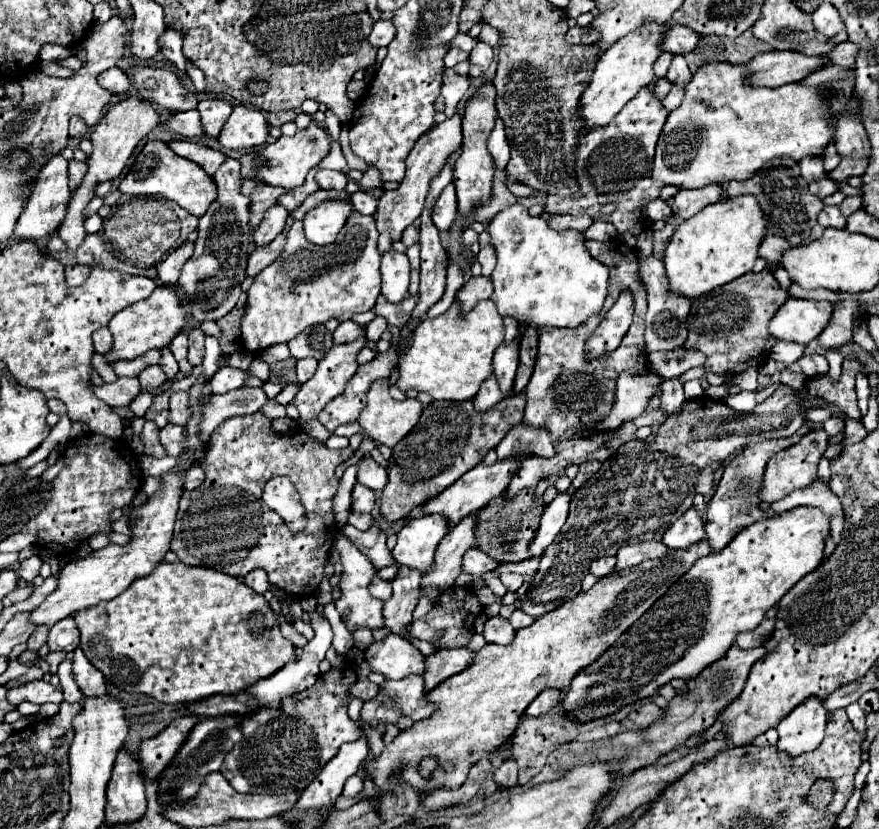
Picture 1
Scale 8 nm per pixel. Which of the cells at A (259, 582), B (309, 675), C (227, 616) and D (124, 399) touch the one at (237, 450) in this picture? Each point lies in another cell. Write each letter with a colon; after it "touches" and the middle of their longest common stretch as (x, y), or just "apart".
A: touches (261, 569)
B: touches (306, 597)
C: touches (210, 567)
D: apart

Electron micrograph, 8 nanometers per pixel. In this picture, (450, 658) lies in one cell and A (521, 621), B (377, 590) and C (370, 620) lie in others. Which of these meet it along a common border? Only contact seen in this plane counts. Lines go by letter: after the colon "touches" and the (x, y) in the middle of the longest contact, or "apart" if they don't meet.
A: apart
B: apart
C: apart

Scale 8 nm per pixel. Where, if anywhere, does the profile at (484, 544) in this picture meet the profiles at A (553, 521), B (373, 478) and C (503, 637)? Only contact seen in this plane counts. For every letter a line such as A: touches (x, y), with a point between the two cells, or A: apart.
A: touches (535, 532)
B: apart
C: apart

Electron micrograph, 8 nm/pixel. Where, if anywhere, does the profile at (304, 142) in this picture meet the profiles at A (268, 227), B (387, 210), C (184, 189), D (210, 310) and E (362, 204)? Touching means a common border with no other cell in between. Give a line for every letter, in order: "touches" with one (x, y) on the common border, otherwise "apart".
A: apart
B: apart
C: apart
D: touches (239, 170)
E: apart

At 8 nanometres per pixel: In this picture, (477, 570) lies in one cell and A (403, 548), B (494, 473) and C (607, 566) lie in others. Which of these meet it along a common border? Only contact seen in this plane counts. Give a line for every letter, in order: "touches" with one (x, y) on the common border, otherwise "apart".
A: apart
B: apart
C: apart

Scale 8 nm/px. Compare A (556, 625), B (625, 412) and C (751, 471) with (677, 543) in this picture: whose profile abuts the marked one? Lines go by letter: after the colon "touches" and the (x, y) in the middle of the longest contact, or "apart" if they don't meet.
A: touches (689, 546)
B: apart
C: touches (704, 528)

